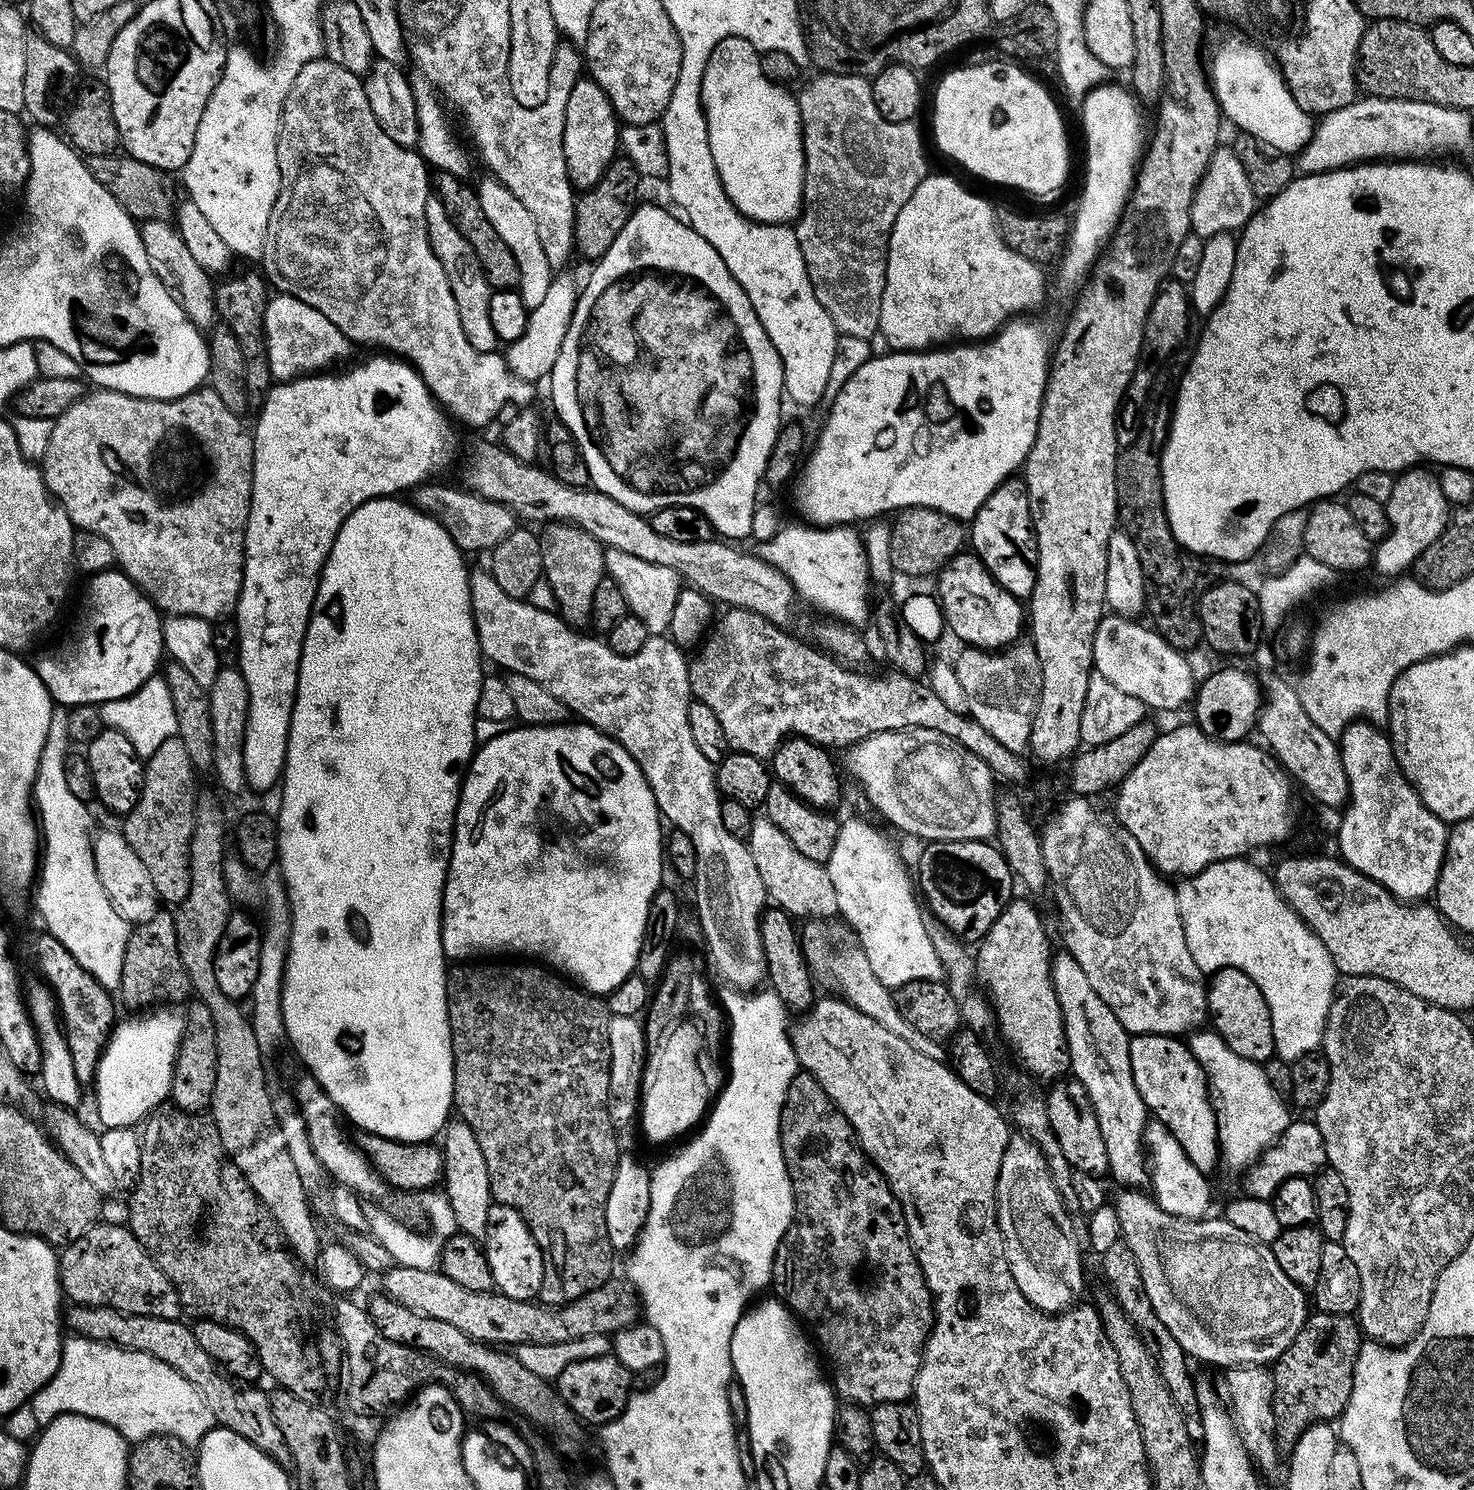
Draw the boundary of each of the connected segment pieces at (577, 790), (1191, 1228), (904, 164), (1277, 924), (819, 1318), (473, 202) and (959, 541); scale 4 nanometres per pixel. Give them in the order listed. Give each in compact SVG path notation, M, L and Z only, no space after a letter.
M565 722L554 725L530 724L527 726L513 726L508 732L490 738L488 742L477 747L472 758L472 763L468 765L466 775L463 777L460 785L460 801L456 807L456 831L452 834L452 856L448 860L448 877L444 883L444 911L440 926L440 937L442 938L445 957L452 962L468 962L473 958L496 958L499 957L496 956L499 952L521 952L524 955L521 957L531 958L536 962L543 962L545 965L559 970L565 977L575 981L579 987L593 994L613 992L618 986L622 986L622 982L626 977L636 972L636 963L638 962L638 954L642 946L644 927L646 926L646 918L648 917L648 907L654 898L654 894L662 887L663 880L660 879L664 876L664 868L666 872L666 836L663 831L660 833L660 824L662 825L660 808L656 804L654 794L650 790L650 786L646 782L646 778L642 774L642 770L638 766L636 759L617 740L610 738L605 732L600 732L592 724Z
M1120 1191L1114 1197L1120 1235L1138 1262L1142 1286L1146 1286L1146 1294L1150 1294L1154 1314L1158 1314L1162 1326L1174 1334L1174 1342L1182 1346L1185 1356L1197 1356L1204 1364L1228 1364L1224 1366L1268 1366L1278 1359L1307 1322L1310 1300L1304 1297L1307 1296L1305 1289L1282 1274L1282 1266L1278 1266L1271 1247L1259 1244L1246 1230L1238 1230L1229 1220L1178 1218L1159 1208L1147 1191Z
M821 71L796 96L796 104L800 107L800 121L802 122L802 146L804 147L804 207L801 208L795 221L798 246L802 250L802 258L806 262L806 274L814 286L814 294L818 302L822 302L822 310L830 314L830 322L834 322L839 335L853 335L854 338L868 340L880 330L880 315L882 314L882 294L886 290L886 266L888 265L888 243L890 234L894 230L894 222L901 212L902 206L910 202L910 194L918 190L924 177L929 175L928 160L924 157L924 144L920 141L920 132L915 123L895 124L882 114L878 114L878 106L874 106L872 85L867 76L852 76L848 72Z
M1237 858L1214 862L1198 875L1181 879L1175 885L1178 914L1182 918L1186 946L1190 946L1190 958L1194 958L1201 973L1237 968L1256 983L1258 990L1262 990L1266 1006L1270 1006L1275 1055L1291 1062L1321 1047L1326 1018L1338 983L1336 963L1334 958L1330 958L1330 950L1322 946L1322 938L1318 938L1307 922L1281 898L1273 877L1255 868L1250 861L1248 858Z
M797 1071L796 1077L790 1082L786 1090L784 1105L780 1111L780 1145L786 1162L788 1177L792 1183L792 1197L796 1203L796 1211L792 1213L792 1221L782 1238L778 1242L778 1250L774 1254L772 1263L772 1279L770 1288L783 1303L792 1309L793 1313L807 1327L812 1327L811 1335L816 1335L815 1343L820 1343L819 1351L828 1355L832 1363L832 1376L830 1372L830 1383L839 1399L850 1404L861 1406L875 1406L886 1402L907 1401L913 1395L916 1375L924 1362L924 1344L928 1341L928 1335L932 1333L932 1322L934 1319L934 1301L932 1292L928 1288L926 1278L920 1269L918 1258L914 1254L912 1244L908 1241L908 1227L904 1221L904 1211L900 1209L900 1203L896 1201L896 1195L890 1190L886 1178L875 1164L869 1160L868 1155L861 1148L856 1138L856 1131L850 1126L850 1122L838 1110L836 1103L822 1090L822 1086L808 1072Z
M440 170L434 176L434 188L440 201L446 206L454 226L458 226L458 230L462 230L462 238L466 238L466 242L470 242L470 246L474 246L474 254L478 254L478 262L482 262L482 270L488 275L489 284L493 289L519 289L518 262L514 262L514 254L510 254L510 246L506 246L506 242L502 242L502 237L498 235L498 230L494 230L494 226L490 226L490 218L486 218L486 210L482 210L482 202L477 189L475 187L467 188L463 184L464 182L453 172Z
M901 508L894 519L890 524L890 562L899 575L935 577L965 547L965 525L933 508Z

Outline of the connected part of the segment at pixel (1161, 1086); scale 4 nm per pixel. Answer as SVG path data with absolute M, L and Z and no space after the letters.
M1137 1033L1129 1039L1128 1046L1132 1077L1142 1094L1143 1104L1170 1130L1190 1162L1200 1172L1212 1173L1220 1162L1219 1128L1207 1076L1200 1064L1187 1045L1172 1036Z

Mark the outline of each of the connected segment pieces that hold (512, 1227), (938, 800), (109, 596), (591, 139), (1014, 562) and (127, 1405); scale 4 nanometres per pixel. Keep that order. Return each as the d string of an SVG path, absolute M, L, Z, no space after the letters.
M493 1202L490 1214L486 1217L486 1234L482 1237L482 1247L490 1262L490 1274L495 1291L506 1298L535 1301L540 1294L544 1281L544 1252L538 1246L530 1226L514 1210L505 1204Z
M905 728L902 731L884 731L870 735L864 740L855 742L849 747L848 768L851 774L860 782L867 800L889 820L896 828L917 836L920 842L931 842L934 840L986 840L991 841L996 834L996 801L998 799L997 781L993 772L978 755L972 754L970 750L956 742L952 738L925 728Z
M109 570L97 572L91 577L88 593L84 596L84 609L80 612L80 629L76 632L72 644L35 661L34 667L42 678L46 690L53 701L60 706L77 704L105 704L107 700L126 698L131 692L137 692L151 676L157 675L161 667L164 651L164 625L162 613L128 577L125 572Z
M591 78L574 82L570 98L566 98L566 122L562 130L562 154L566 158L566 174L573 189L593 188L598 178L606 174L606 166L618 156L621 127L610 98L606 98L606 90L602 90L598 82Z
M1009 478L982 502L970 521L970 548L990 570L990 574L1010 594L1018 598L1031 597L1036 585L1036 532L1032 528L1032 511L1028 491L1020 478Z
M75 1334L69 1335L61 1343L58 1370L52 1375L50 1382L43 1384L32 1395L31 1408L37 1425L49 1424L54 1417L73 1412L76 1416L94 1418L118 1430L118 1434L122 1434L129 1442L139 1442L151 1436L173 1436L183 1444L196 1446L214 1427L210 1406L206 1406L206 1398L202 1398L202 1394L198 1394L198 1390L194 1390L194 1386L190 1386L190 1382L186 1382L186 1378L182 1378L178 1370L166 1366L166 1362L158 1362L158 1358L145 1352L131 1352L116 1344L103 1344L91 1340L89 1336Z

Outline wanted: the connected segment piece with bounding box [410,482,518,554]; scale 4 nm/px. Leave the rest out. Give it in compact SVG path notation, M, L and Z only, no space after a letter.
M440 482L417 484L411 489L410 503L413 508L419 508L421 512L433 516L446 530L448 537L456 543L461 553L487 553L494 546L498 546L498 542L502 542L502 538L506 538L506 534L510 534L518 526L516 513L511 512L506 506L482 498L460 486L451 488L448 484L436 483Z

